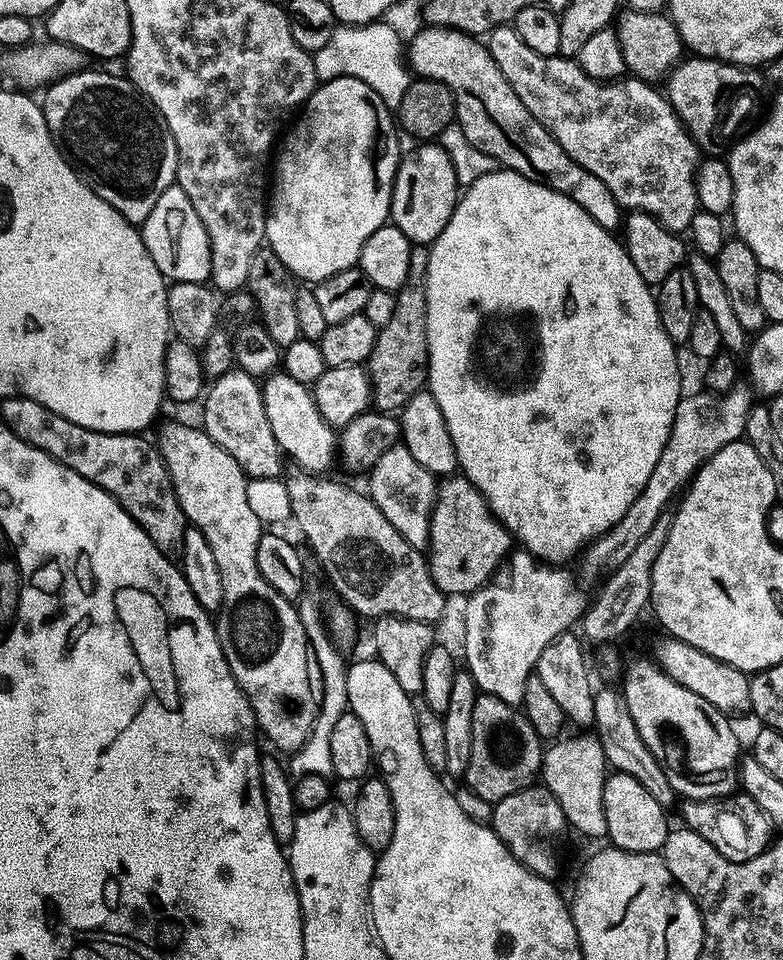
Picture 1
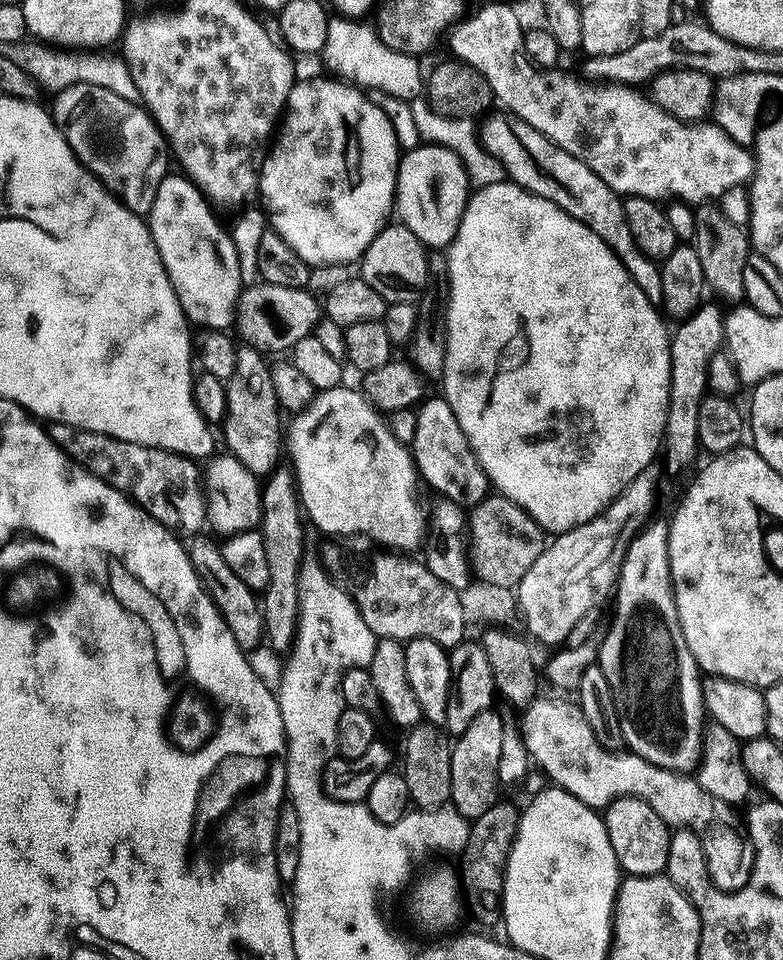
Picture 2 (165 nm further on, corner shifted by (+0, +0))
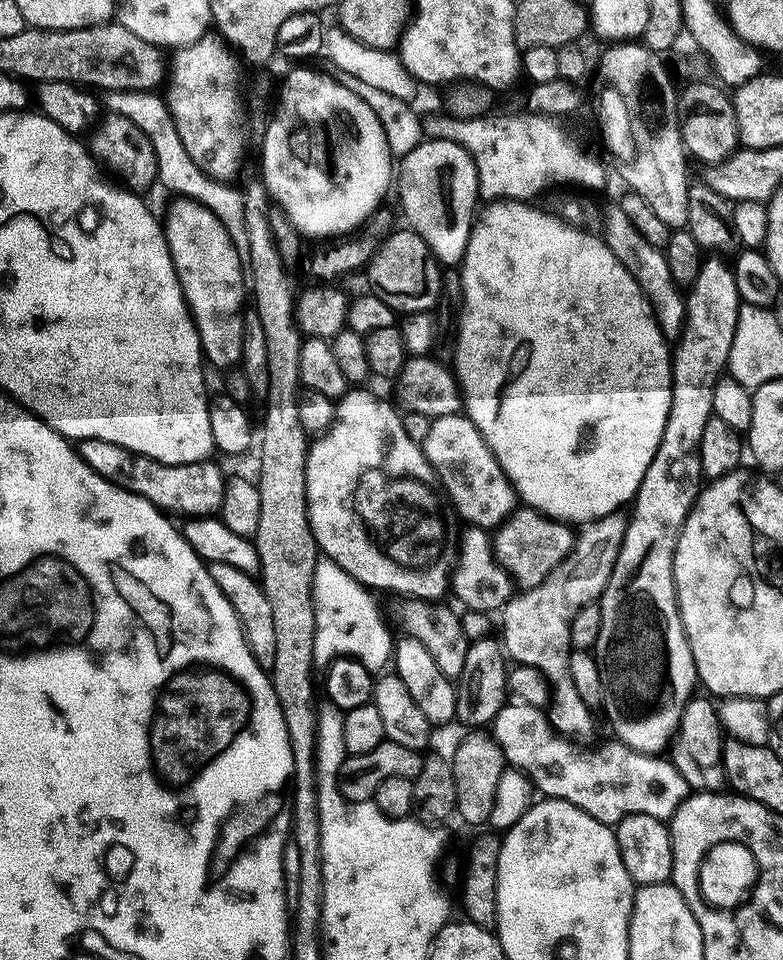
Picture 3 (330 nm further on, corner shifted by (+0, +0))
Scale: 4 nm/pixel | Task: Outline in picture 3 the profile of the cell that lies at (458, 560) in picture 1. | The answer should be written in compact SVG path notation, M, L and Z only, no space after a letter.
M520 506L495 529L494 536L496 561L507 569L509 576L521 589L527 590L538 586L538 582L547 578L569 556L576 545L577 533L565 521L555 520L537 508Z

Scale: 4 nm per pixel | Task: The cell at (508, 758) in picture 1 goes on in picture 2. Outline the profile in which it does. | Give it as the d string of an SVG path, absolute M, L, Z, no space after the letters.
M496 710L483 712L470 722L470 726L466 726L461 736L455 737L452 744L450 804L458 814L462 814L470 822L486 814L486 810L490 810L490 806L497 803L499 796L496 795L502 790L498 762L502 758L502 734L505 723L505 717L500 717Z

